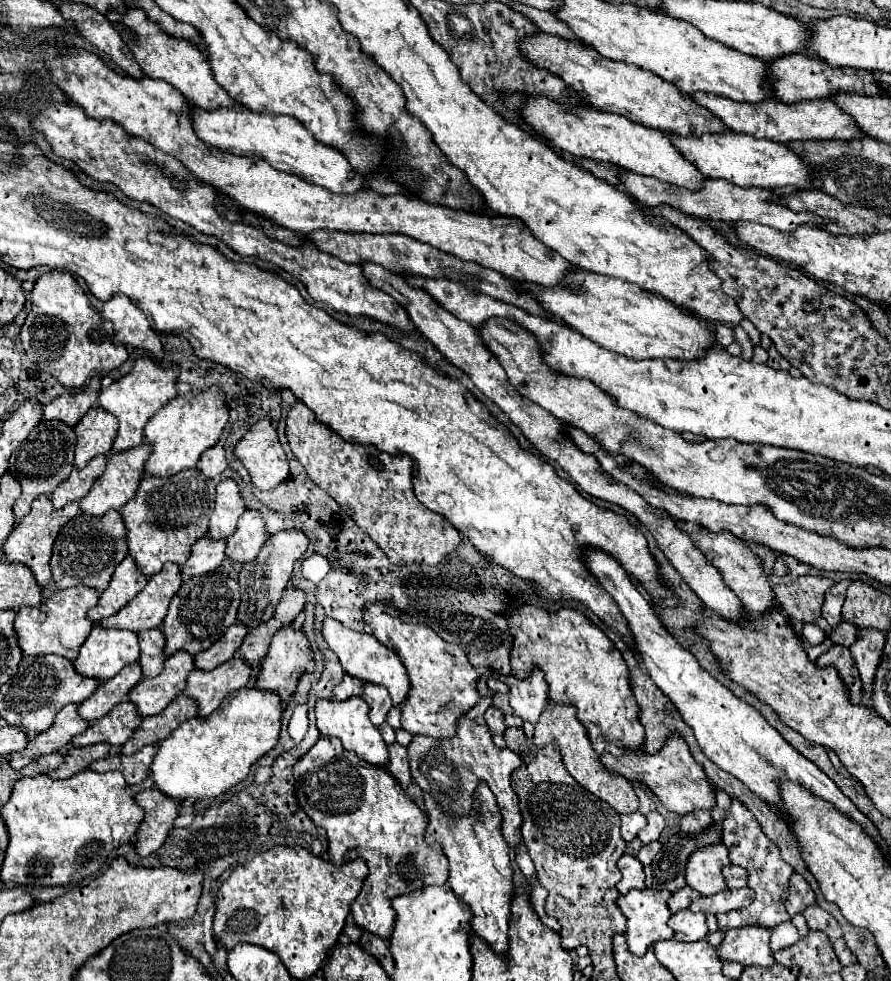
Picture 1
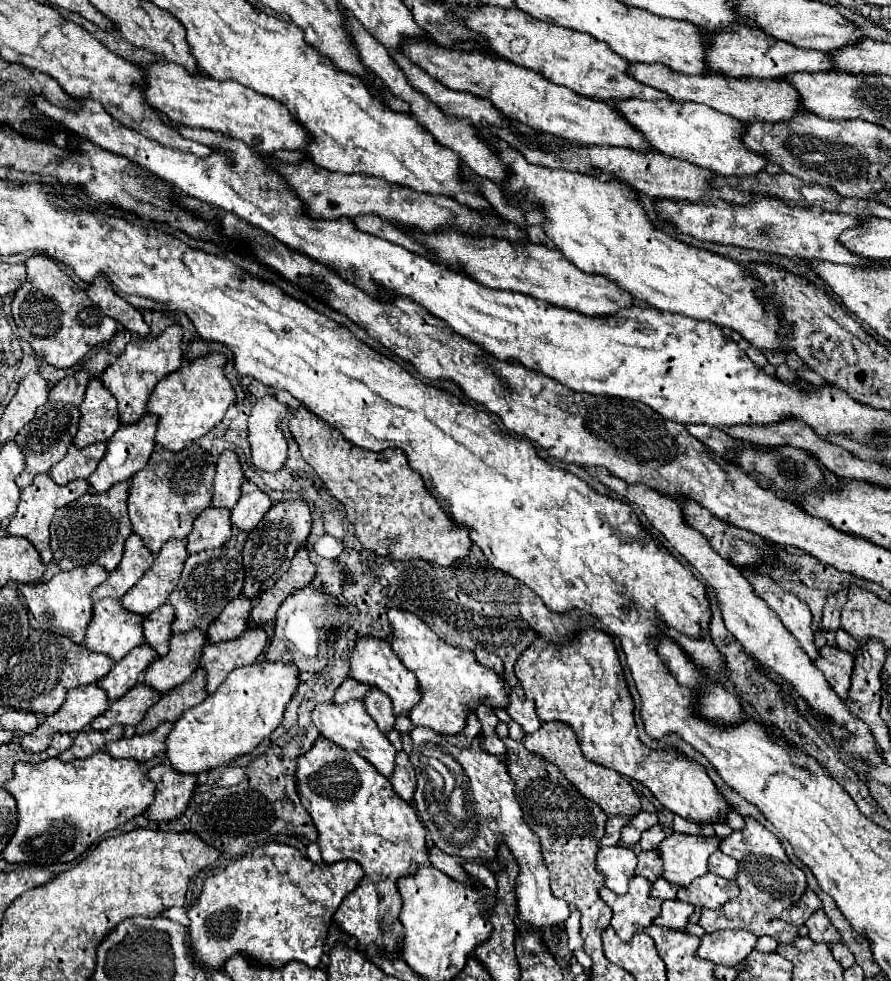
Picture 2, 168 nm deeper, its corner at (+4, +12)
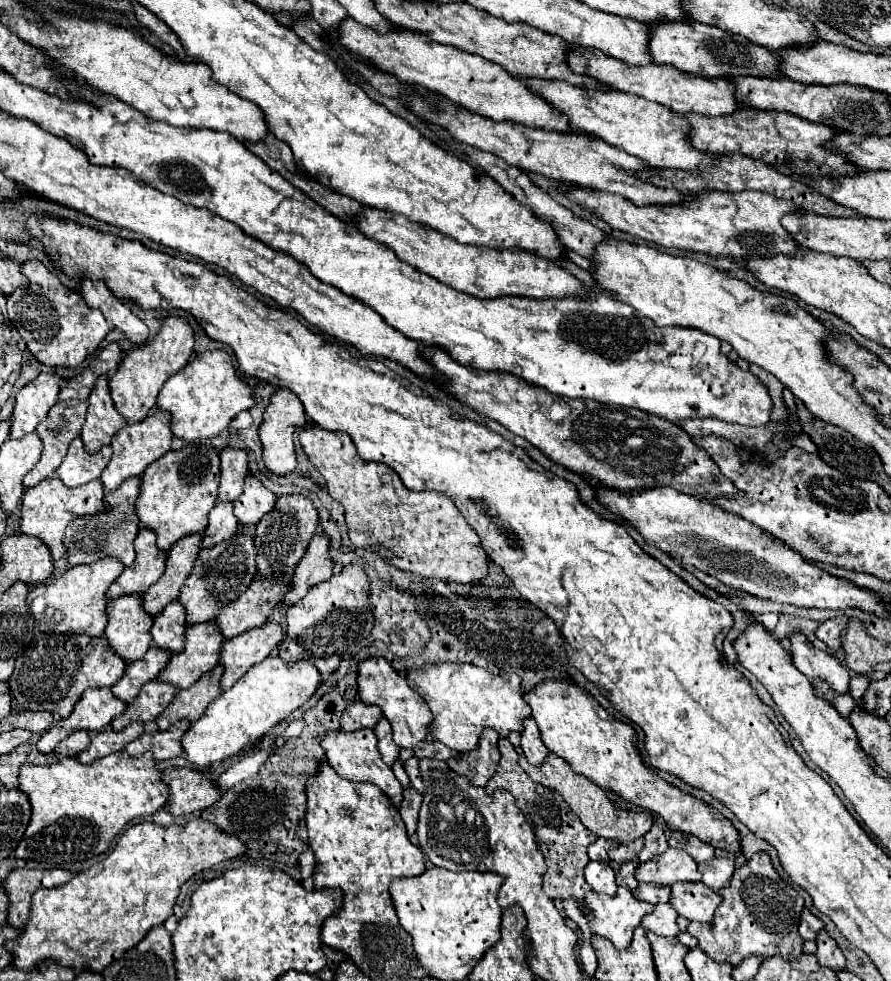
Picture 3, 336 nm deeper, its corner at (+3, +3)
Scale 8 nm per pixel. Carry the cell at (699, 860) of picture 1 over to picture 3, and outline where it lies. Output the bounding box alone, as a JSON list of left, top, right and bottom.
[636,848,700,886]

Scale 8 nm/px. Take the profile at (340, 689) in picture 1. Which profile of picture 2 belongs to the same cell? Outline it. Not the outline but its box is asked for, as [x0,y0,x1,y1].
[335,679,371,705]

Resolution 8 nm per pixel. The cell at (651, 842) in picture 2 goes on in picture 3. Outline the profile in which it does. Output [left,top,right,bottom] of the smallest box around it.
[638,826,668,862]

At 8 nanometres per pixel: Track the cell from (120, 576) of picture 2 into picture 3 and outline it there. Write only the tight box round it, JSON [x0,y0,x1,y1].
[106,528,166,600]

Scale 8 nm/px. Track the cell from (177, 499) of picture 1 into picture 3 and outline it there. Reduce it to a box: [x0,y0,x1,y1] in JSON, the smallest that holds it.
[136,444,220,550]

